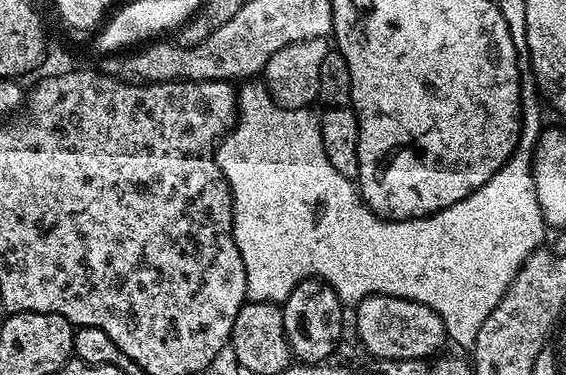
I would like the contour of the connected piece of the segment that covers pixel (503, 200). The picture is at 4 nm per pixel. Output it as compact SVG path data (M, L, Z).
M250 80L245 83L246 87L241 87L238 90L238 120L234 124L233 130L218 143L216 147L216 157L218 159L218 167L220 172L224 172L224 176L228 180L230 185L230 195L234 197L234 239L236 240L236 248L240 252L240 256L244 260L244 272L246 273L246 297L251 302L273 302L275 304L285 303L286 297L293 292L299 284L301 284L306 278L321 278L322 281L327 282L332 289L336 292L336 296L344 304L357 304L363 302L366 298L371 298L373 294L387 294L388 296L396 296L397 298L403 298L404 300L412 300L413 302L419 302L424 304L428 308L432 308L432 312L436 312L440 316L440 320L446 326L446 336L451 343L455 342L458 346L466 346L466 348L473 347L476 336L480 332L480 324L484 324L484 320L488 320L488 316L492 312L492 308L496 308L496 304L500 304L500 300L504 296L504 292L514 282L514 277L518 269L524 264L524 260L535 250L539 249L543 245L542 237L548 233L548 227L545 220L542 218L542 210L540 204L537 202L536 188L533 184L533 172L531 170L531 152L537 147L538 137L540 133L540 125L538 126L538 118L534 114L527 113L522 119L522 133L520 135L521 148L514 151L510 155L510 159L505 164L498 167L498 171L492 176L492 180L482 183L482 187L476 192L472 192L467 198L459 198L456 204L452 204L446 210L441 210L438 214L427 214L425 218L409 218L403 222L392 222L380 217L378 214L373 214L366 203L363 202L361 194L358 193L355 183L351 179L340 176L340 172L336 172L336 168L332 168L332 163L328 161L328 155L324 153L324 140L320 136L320 118L317 113L313 114L313 109L307 108L304 110L285 110L283 106L278 105L278 101L270 95L270 89L266 87L265 81L262 80Z

